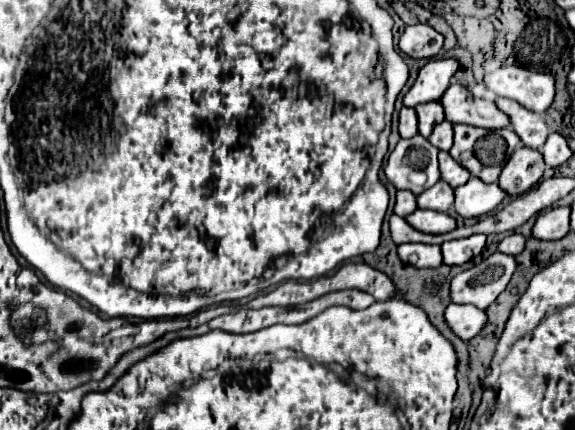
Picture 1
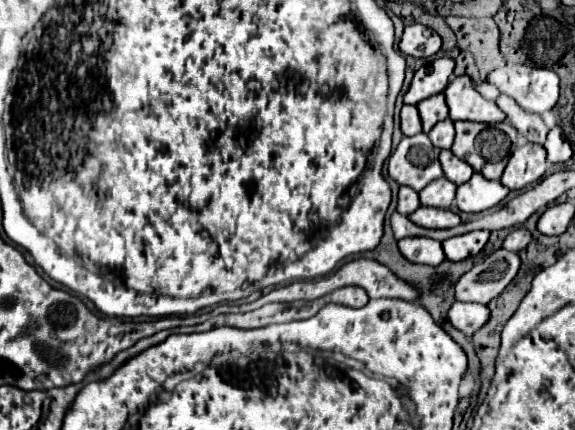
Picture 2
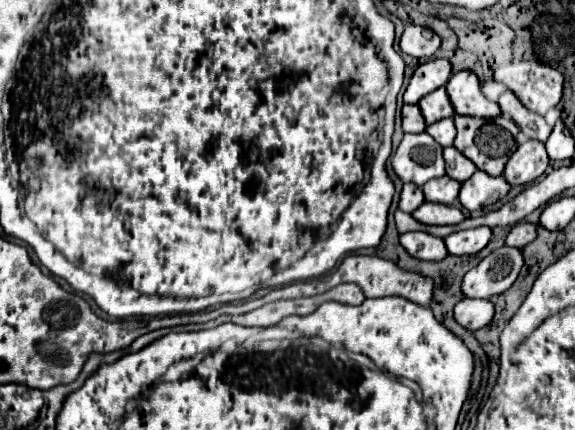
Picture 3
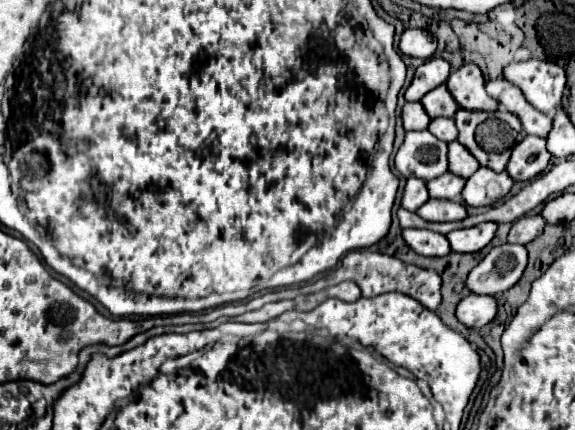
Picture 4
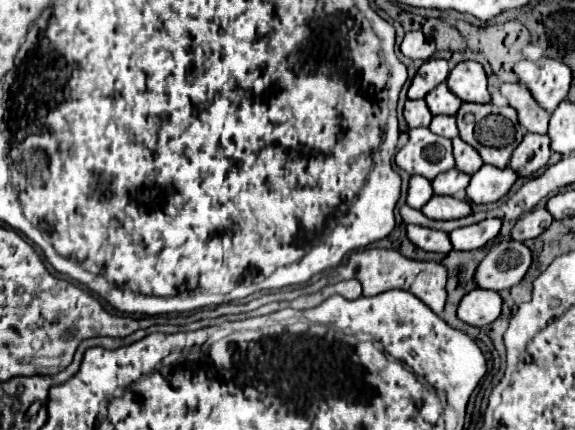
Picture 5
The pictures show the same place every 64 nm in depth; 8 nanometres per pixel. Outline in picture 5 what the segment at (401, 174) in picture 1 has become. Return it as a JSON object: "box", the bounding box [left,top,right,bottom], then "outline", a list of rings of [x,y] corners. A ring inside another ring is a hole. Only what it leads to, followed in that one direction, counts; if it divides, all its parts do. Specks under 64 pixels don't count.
{"box":[396,128,456,180],"outline":[[[412,128],[408,144],[396,154],[396,164],[408,174],[420,174],[434,180],[440,172],[456,166],[452,140],[436,136],[428,128]]]}

